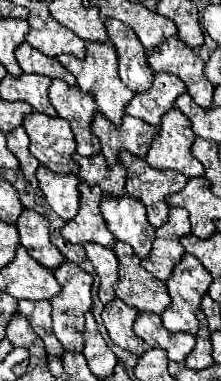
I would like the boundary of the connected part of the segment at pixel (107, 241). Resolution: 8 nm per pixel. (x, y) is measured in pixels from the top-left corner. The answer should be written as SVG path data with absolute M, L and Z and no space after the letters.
M80 184L80 212L74 220L66 222L60 230L62 236L72 244L86 244L96 242L106 248L116 246L116 236L106 228L106 222L100 212L102 190L96 186Z

